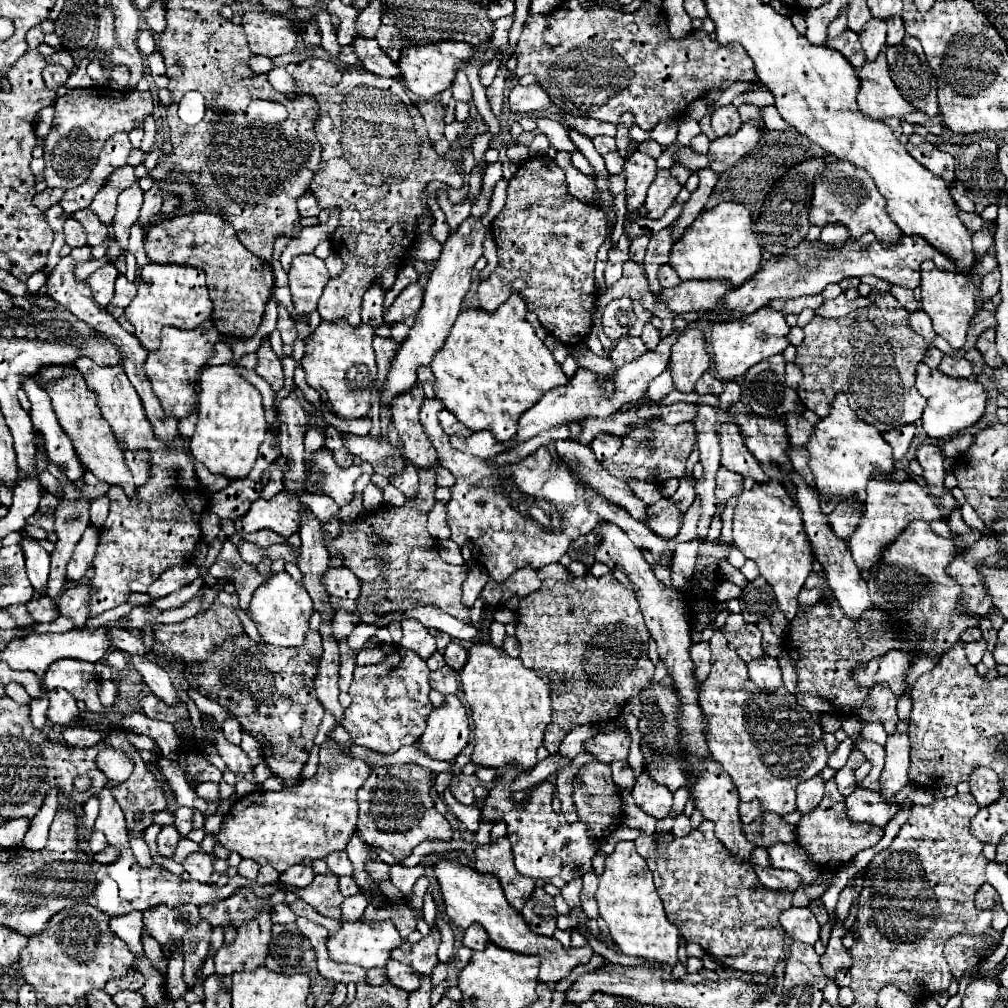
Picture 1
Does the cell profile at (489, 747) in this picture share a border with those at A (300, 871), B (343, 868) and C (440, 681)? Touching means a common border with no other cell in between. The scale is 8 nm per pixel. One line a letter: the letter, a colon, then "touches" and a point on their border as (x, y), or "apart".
A: apart
B: apart
C: touches (459, 681)

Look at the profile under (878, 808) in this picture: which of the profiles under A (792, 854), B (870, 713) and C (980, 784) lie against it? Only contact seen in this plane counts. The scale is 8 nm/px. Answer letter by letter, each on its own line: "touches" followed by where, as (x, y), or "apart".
A: apart
B: apart
C: apart

